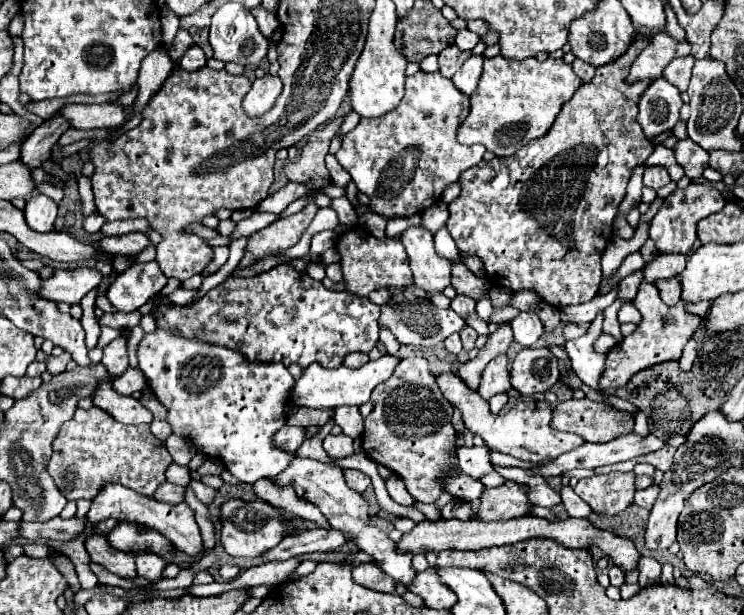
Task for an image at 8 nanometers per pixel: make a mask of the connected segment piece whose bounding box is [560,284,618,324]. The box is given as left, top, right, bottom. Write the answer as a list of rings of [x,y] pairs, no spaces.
[[[616,284],[608,294],[598,294],[596,298],[592,298],[592,300],[586,302],[586,304],[562,308],[562,310],[560,310],[562,322],[566,322],[566,324],[590,324],[590,322],[596,318],[598,310],[608,308],[616,298],[618,298],[618,284]]]

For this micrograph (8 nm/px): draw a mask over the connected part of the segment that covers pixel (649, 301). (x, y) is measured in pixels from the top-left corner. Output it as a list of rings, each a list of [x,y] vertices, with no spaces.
[[[646,280],[640,282],[638,286],[638,294],[632,300],[632,304],[638,308],[644,308],[642,314],[642,322],[638,324],[638,330],[630,336],[624,338],[624,342],[616,344],[608,356],[606,356],[606,370],[602,374],[600,386],[602,390],[610,390],[610,388],[622,388],[630,382],[630,378],[634,374],[638,374],[640,370],[646,370],[654,364],[662,364],[662,362],[670,362],[670,360],[678,360],[682,354],[684,344],[692,338],[692,334],[698,330],[698,326],[702,324],[700,316],[688,314],[684,312],[684,302],[678,302],[676,306],[666,306],[660,296],[658,296],[658,288]]]

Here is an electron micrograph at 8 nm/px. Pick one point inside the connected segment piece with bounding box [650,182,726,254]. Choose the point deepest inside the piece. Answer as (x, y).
(674, 229)

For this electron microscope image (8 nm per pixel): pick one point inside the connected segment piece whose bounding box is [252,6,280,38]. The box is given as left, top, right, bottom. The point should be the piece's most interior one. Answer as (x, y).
(267, 22)

